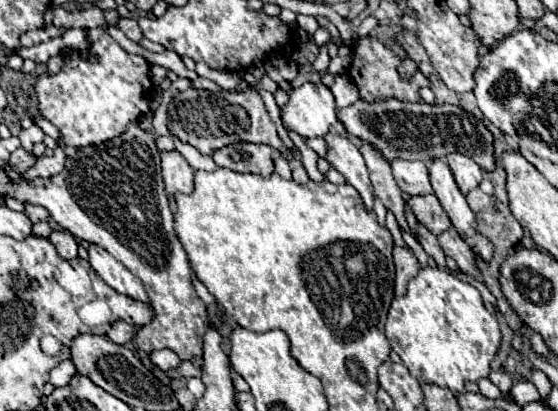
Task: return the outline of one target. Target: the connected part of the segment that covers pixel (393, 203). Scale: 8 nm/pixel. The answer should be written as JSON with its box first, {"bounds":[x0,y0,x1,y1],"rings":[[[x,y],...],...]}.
{"bounds":[360,141,408,231],"rings":[[[362,141],[362,145],[360,145],[360,153],[366,159],[366,165],[368,165],[368,171],[370,171],[370,181],[376,189],[376,197],[384,203],[386,209],[390,209],[396,215],[398,225],[404,231],[408,231],[402,191],[398,189],[398,185],[392,177],[392,169],[390,169],[388,161],[382,157],[382,153],[374,145],[370,145],[366,141]]]}

